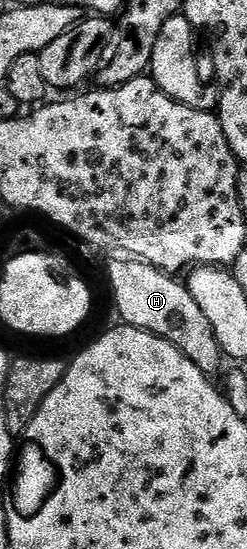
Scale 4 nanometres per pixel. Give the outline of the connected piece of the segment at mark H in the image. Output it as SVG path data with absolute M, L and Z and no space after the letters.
M136 263L112 266L112 280L120 310L123 310L129 322L156 330L156 335L177 346L203 374L215 375L215 370L222 363L220 345L214 336L214 328L210 328L210 320L206 320L202 308L198 308L183 281L163 270L151 270L148 266L138 266Z

